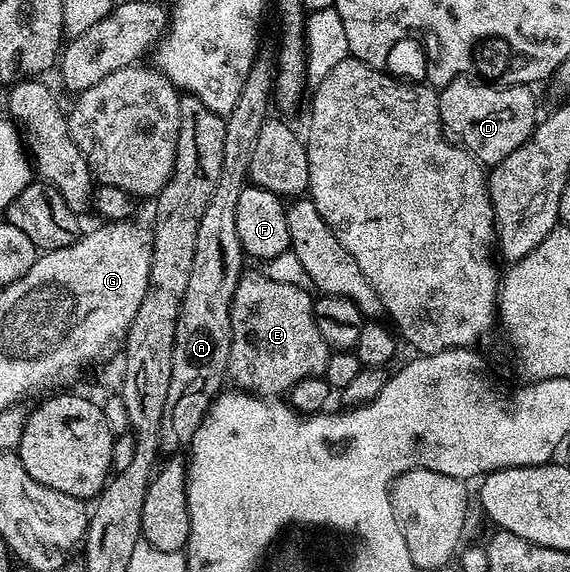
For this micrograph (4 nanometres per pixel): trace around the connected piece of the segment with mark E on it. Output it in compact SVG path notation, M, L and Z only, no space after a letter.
M261 271L242 272L231 303L233 338L227 374L228 380L234 381L238 390L251 393L254 397L277 399L288 394L295 387L295 383L303 379L324 377L331 350L323 335L319 335L313 302L314 298L310 293L299 287L291 287L291 283L275 283L275 279L267 279Z

